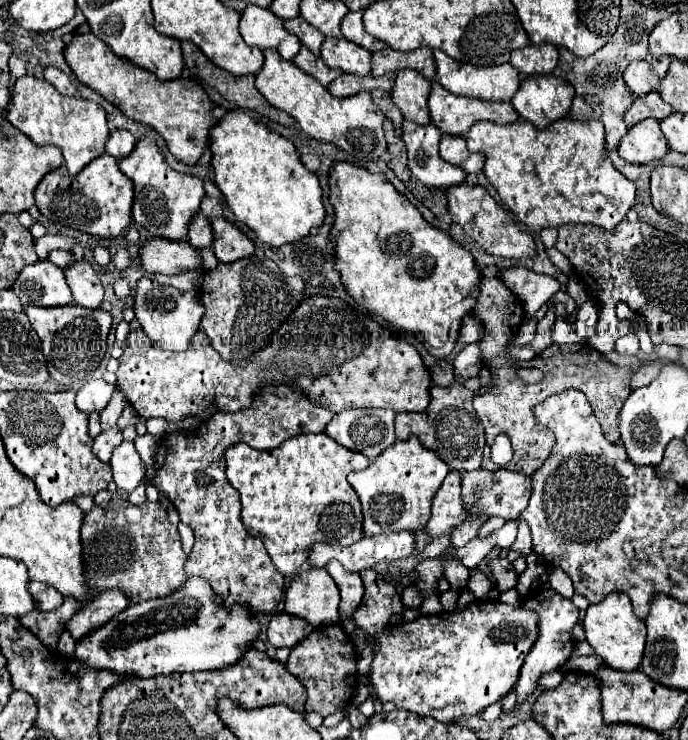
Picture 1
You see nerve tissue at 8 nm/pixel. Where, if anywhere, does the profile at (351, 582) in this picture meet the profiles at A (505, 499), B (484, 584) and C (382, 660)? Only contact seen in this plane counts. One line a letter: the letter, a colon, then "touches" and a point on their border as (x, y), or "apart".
A: apart
B: apart
C: apart

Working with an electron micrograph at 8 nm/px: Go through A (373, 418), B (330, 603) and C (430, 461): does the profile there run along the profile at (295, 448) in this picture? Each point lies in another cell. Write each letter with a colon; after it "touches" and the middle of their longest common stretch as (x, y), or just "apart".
A: touches (347, 447)
B: touches (299, 570)
C: touches (357, 494)

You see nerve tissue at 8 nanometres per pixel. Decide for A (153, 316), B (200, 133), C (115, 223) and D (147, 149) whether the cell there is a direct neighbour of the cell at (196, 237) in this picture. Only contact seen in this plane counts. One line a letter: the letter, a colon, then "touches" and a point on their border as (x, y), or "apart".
A: apart
B: apart
C: apart
D: touches (188, 224)

